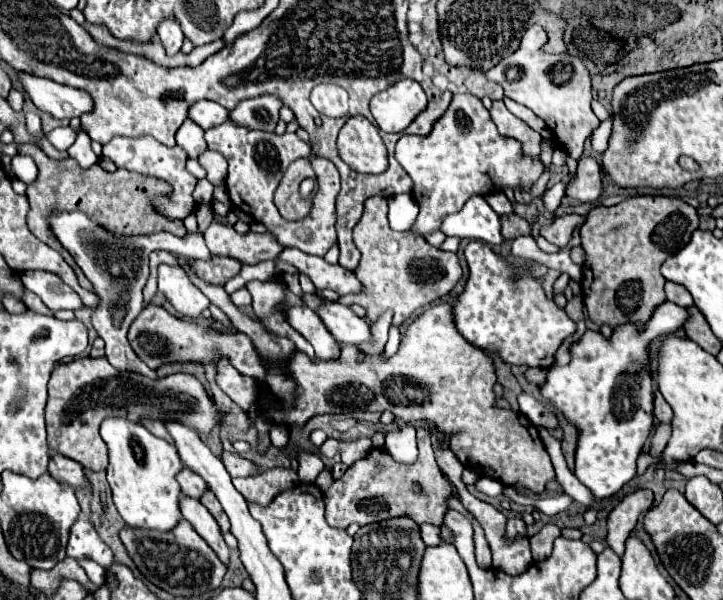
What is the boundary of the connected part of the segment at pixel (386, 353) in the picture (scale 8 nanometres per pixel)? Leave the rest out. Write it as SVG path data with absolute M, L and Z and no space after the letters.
M391 326L389 329L389 338L384 351L382 351L382 357L392 357L396 351L398 351L400 345L400 332L398 327Z

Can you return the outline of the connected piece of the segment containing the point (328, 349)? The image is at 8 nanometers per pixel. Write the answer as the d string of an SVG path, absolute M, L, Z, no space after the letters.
M306 305L288 307L288 323L292 323L292 327L296 327L296 331L308 339L308 343L312 343L318 359L340 359L340 343L332 337L332 333L324 327L322 319L312 309Z

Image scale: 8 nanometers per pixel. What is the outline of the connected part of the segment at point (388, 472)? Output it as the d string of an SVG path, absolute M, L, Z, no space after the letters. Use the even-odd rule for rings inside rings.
M418 429L418 449L420 449L420 455L418 455L416 463L412 463L412 465L400 465L400 463L392 461L392 457L384 449L372 449L368 457L356 461L326 491L326 495L324 495L326 521L332 527L346 529L350 523L368 525L368 523L384 521L384 519L390 519L396 515L410 515L420 525L422 523L440 525L442 515L448 509L446 497L450 497L452 485L442 475L442 471L434 459L430 433L424 429ZM412 483L422 483L424 493L412 491Z

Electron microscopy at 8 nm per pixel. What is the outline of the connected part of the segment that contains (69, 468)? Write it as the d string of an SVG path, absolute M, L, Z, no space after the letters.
M52 453L50 457L50 465L48 465L48 473L58 479L58 483L62 485L70 485L74 489L86 489L90 487L90 481L84 473L84 467L68 457L62 457L62 455L56 455Z

